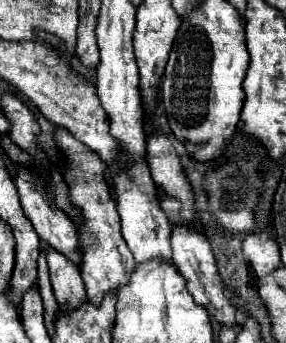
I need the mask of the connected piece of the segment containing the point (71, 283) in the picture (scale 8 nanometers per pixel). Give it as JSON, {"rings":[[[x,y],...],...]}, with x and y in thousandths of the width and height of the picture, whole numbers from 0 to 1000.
{"rings":[[[168,723],[168,776],[203,892],[273,892],[273,880],[308,875],[273,781],[252,764],[238,764],[217,741],[203,741],[189,723]]]}

